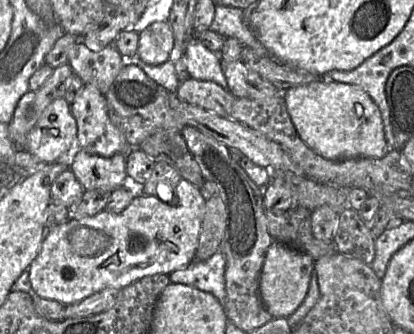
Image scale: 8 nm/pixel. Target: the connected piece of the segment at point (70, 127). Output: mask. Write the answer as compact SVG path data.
M64 98L52 101L30 131L26 150L46 163L55 163L77 142L77 123Z

